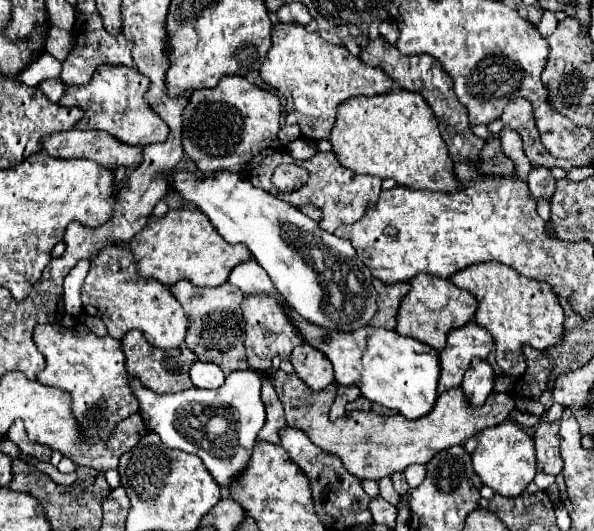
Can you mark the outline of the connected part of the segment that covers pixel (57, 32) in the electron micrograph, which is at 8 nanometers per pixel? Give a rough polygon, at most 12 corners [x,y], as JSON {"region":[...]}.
{"region":[[52,27],[46,37],[46,51],[64,61],[72,49],[72,35]]}

